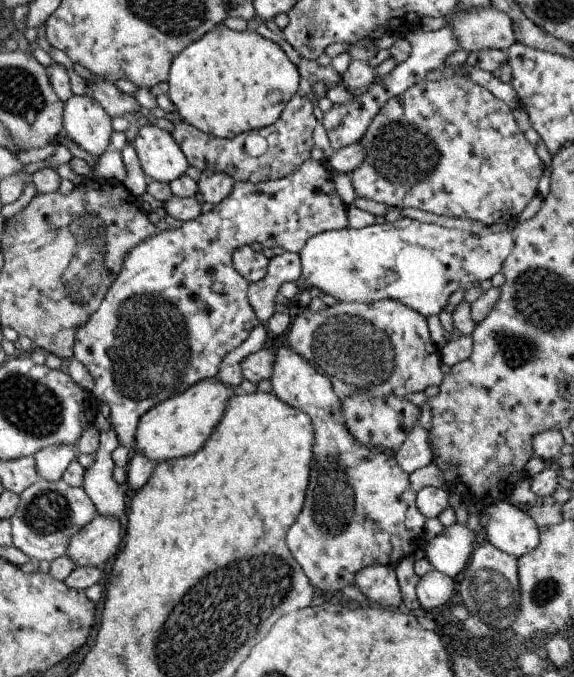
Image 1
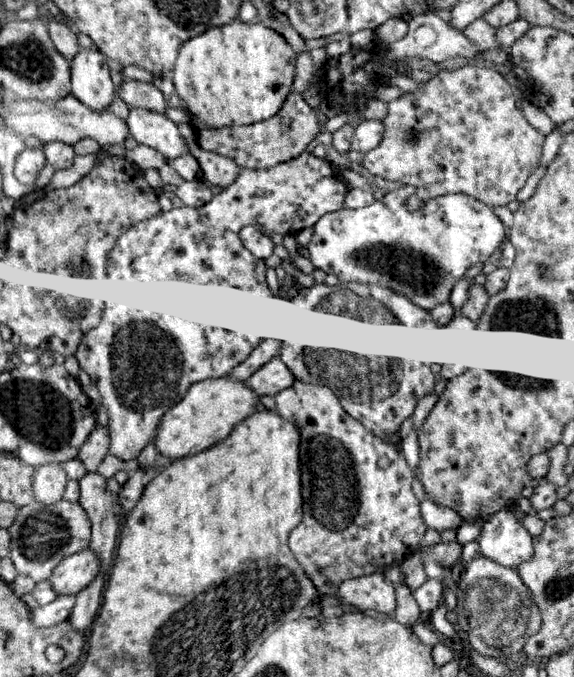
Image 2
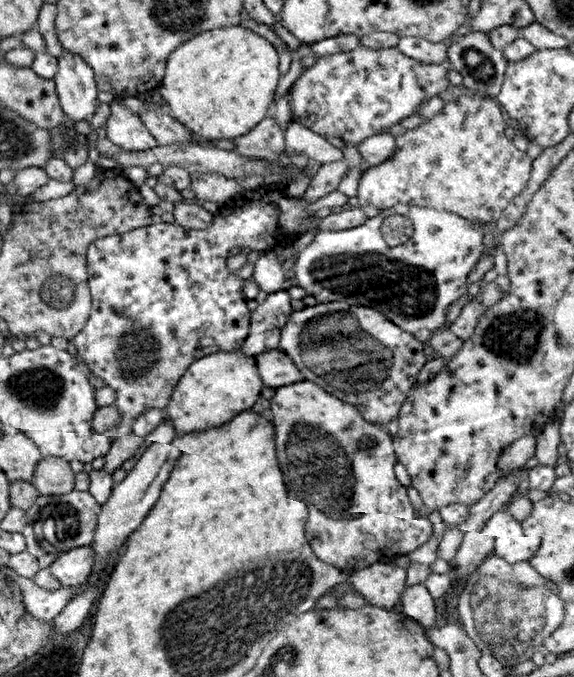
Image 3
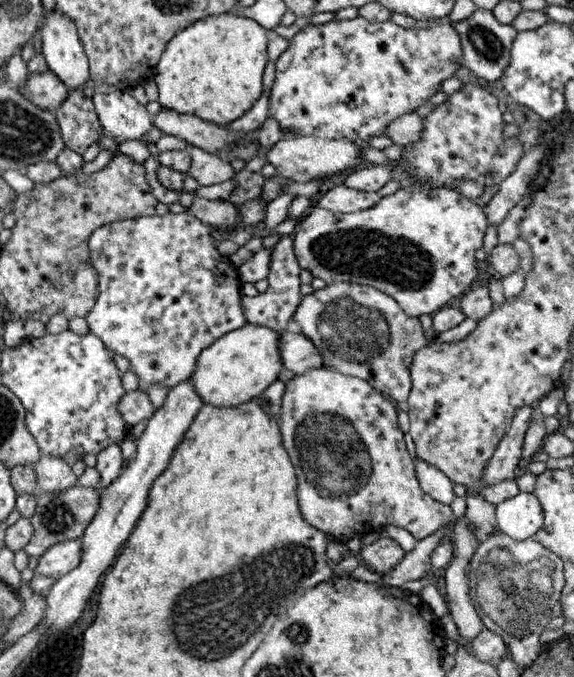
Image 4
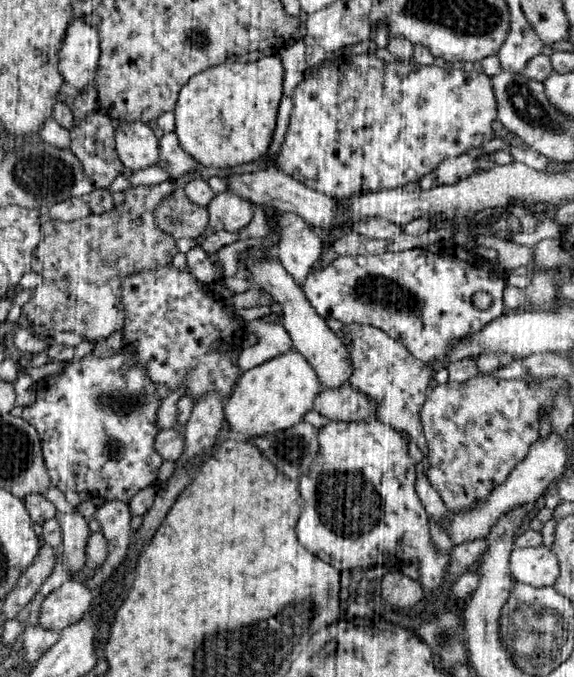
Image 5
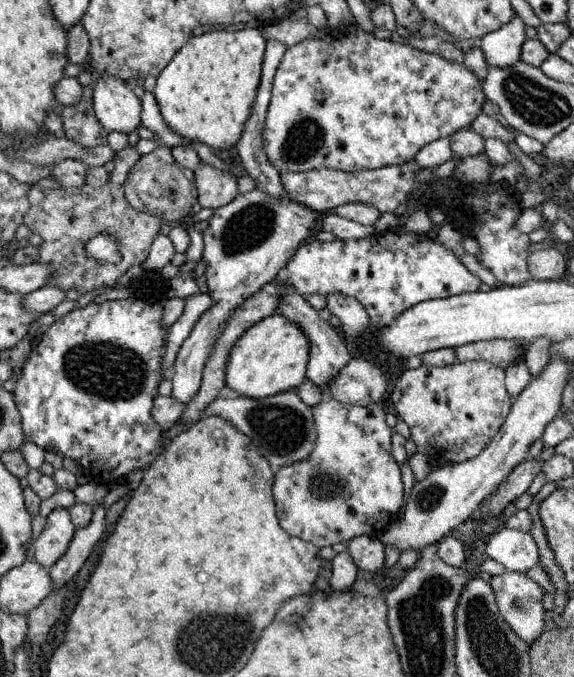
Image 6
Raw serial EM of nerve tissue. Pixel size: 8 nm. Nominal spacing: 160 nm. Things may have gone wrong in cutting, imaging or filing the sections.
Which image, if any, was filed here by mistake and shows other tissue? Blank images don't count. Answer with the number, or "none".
none

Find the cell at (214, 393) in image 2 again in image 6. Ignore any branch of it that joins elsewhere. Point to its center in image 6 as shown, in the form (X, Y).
(270, 358)

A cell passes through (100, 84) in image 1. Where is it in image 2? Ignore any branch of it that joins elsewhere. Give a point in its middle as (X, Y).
(137, 95)

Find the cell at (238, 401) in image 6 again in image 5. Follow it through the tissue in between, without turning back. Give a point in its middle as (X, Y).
(291, 451)

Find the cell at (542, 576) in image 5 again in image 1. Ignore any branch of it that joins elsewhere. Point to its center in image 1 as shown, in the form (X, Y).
(513, 531)

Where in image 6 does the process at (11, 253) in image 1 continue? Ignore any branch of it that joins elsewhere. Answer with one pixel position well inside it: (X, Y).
(65, 220)

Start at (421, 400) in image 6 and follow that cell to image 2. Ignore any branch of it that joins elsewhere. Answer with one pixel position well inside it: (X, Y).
(553, 324)

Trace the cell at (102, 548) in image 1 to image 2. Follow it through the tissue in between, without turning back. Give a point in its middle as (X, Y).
(73, 574)

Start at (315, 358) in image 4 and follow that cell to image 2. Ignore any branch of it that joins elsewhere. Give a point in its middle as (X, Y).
(273, 377)

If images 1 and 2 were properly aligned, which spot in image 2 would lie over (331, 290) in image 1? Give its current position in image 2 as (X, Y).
(335, 269)

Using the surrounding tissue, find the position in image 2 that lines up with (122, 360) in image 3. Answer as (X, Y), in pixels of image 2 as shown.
(128, 372)

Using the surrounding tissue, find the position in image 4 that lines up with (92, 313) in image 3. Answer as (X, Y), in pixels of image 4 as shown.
(100, 303)

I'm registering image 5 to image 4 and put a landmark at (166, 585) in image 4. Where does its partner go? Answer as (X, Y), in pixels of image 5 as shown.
(180, 626)

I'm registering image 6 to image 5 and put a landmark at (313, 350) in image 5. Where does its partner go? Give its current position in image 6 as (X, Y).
(295, 326)

